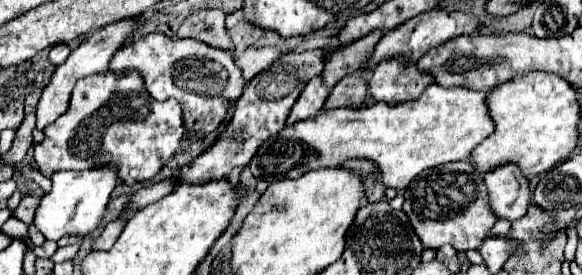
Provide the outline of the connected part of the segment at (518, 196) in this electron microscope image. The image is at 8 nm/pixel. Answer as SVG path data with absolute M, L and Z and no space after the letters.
M496 166L496 170L484 174L484 182L490 194L490 208L498 218L514 222L526 214L532 192L518 166Z

